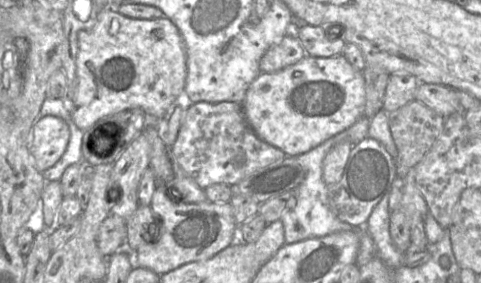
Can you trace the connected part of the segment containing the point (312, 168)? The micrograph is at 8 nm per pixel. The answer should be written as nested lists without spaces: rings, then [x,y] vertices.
[[[363,116],[348,129],[329,138],[312,150],[296,157],[298,163],[305,172],[305,177],[301,184],[294,190],[295,196],[289,202],[287,208],[280,218],[280,221],[284,227],[285,244],[296,243],[309,238],[324,237],[326,235],[341,231],[356,230],[359,234],[360,245],[355,264],[362,266],[373,258],[377,257],[378,252],[376,245],[370,234],[363,229],[364,227],[353,227],[348,223],[340,221],[331,212],[328,204],[328,186],[324,182],[322,176],[322,164],[327,153],[340,142],[347,141],[352,145],[355,145],[368,137],[370,119],[371,118]]]

